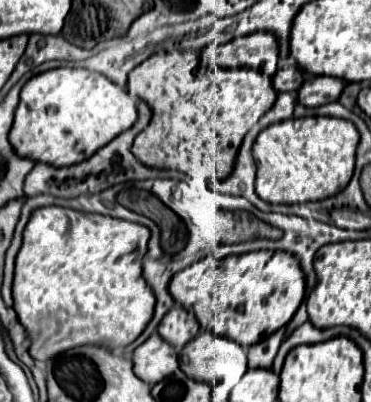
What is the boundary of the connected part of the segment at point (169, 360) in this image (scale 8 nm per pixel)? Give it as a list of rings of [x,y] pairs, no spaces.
[[[153,334],[135,350],[133,364],[133,370],[141,380],[147,384],[157,384],[179,368],[179,354],[167,340]]]

